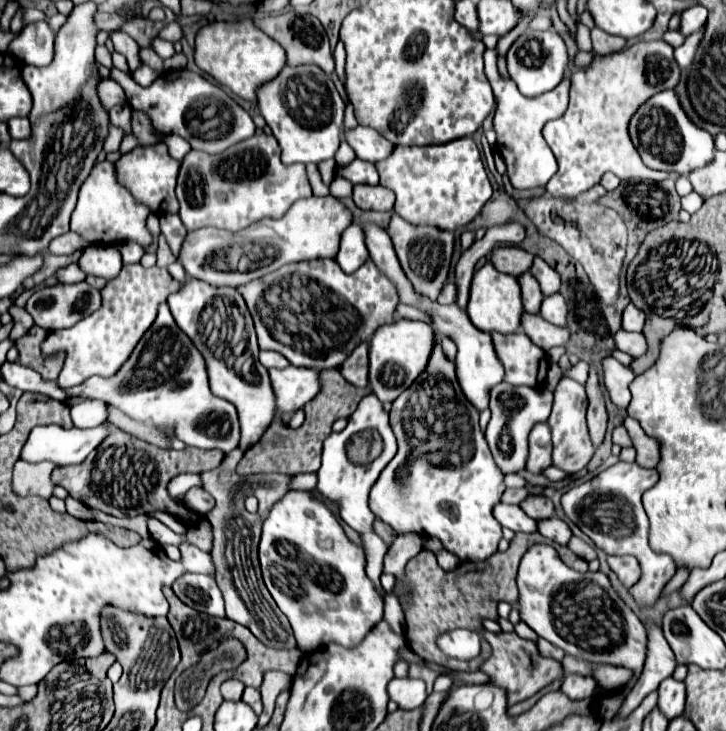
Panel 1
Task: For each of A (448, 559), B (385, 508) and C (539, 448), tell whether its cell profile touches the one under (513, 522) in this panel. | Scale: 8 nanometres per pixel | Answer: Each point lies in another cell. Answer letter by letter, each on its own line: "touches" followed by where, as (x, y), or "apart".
A: apart
B: touches (494, 515)
C: apart

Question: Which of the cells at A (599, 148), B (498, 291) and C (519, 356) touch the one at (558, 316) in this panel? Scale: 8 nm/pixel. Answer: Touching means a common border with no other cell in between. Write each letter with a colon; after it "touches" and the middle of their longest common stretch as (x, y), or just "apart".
A: apart
B: apart
C: apart

